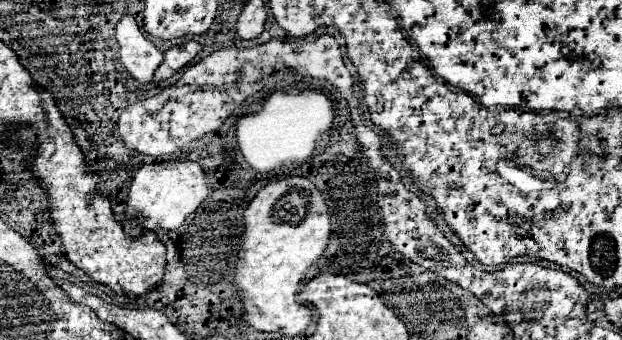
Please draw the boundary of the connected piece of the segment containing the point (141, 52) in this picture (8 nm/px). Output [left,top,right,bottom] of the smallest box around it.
[116,16,162,82]

